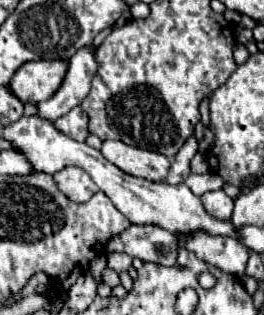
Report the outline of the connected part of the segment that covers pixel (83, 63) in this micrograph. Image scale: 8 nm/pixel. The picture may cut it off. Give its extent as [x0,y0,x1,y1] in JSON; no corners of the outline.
[37,46,97,122]

